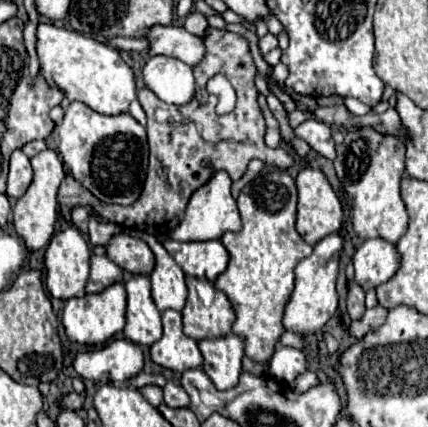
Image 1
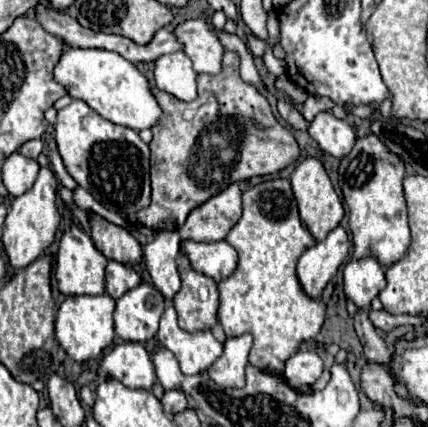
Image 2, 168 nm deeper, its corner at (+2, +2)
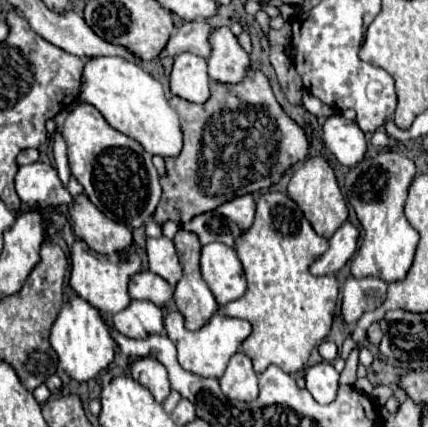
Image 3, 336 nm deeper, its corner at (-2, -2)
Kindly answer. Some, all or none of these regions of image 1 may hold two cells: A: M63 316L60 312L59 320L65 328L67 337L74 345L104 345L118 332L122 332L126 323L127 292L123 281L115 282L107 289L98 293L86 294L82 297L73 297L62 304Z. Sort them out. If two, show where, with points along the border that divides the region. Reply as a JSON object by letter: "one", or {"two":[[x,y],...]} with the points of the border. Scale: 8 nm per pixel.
{"A":"one"}

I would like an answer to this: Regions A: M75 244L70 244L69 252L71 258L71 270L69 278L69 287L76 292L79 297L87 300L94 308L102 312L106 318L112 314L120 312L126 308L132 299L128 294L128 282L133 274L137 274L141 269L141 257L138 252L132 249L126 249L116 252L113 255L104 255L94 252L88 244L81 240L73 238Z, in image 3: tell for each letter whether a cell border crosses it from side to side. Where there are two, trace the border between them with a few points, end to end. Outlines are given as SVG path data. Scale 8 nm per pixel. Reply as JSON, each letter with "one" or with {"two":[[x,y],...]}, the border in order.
{"A":"one"}

